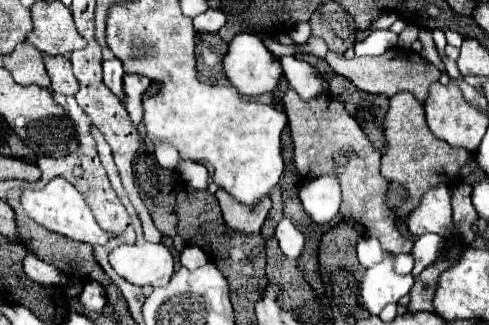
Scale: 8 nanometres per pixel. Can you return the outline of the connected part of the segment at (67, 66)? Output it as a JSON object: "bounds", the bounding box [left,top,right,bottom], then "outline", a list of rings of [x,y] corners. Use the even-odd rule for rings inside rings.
{"bounds":[43,54,79,96],"outline":[[[43,54],[45,68],[51,78],[51,90],[65,96],[75,96],[79,90],[79,82],[71,72],[71,62],[65,56],[49,56]]]}

